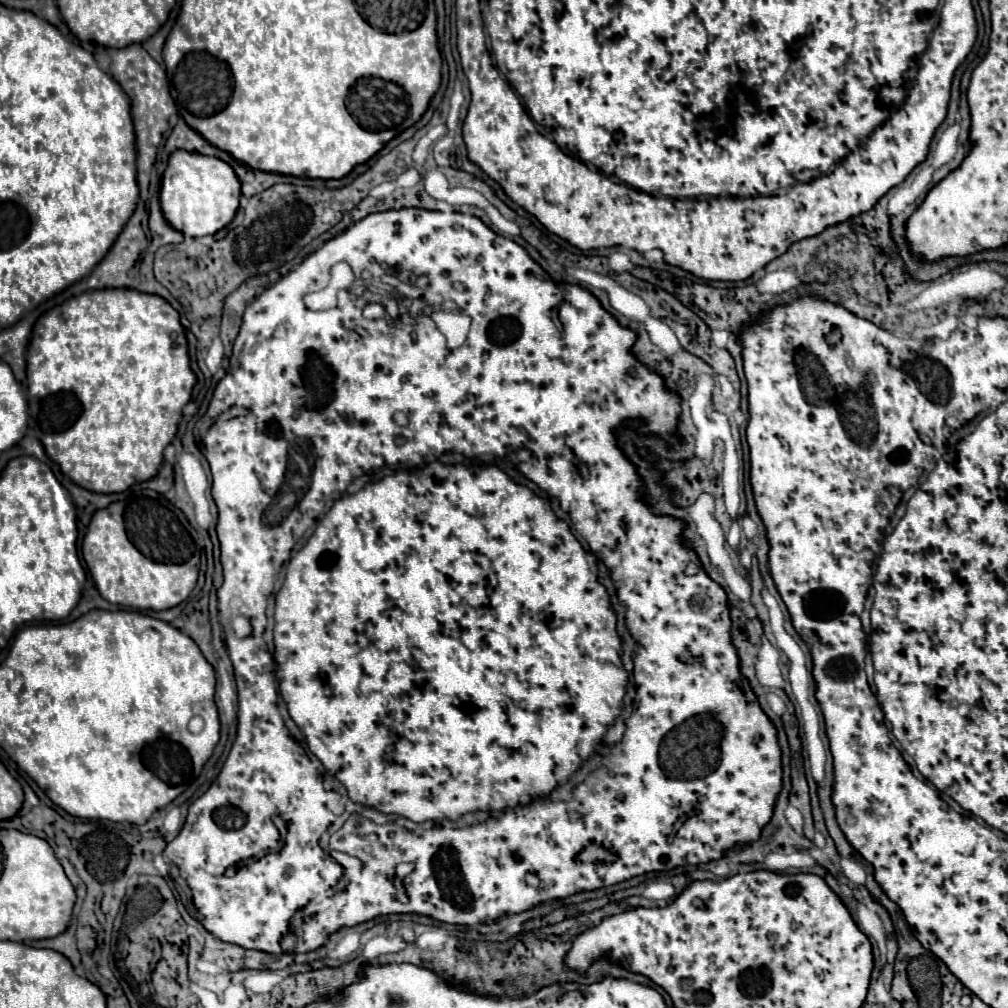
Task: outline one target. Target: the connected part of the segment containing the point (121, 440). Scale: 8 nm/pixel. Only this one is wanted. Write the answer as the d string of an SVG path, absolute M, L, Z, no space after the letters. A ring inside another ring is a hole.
M104 288L84 292L74 296L60 306L54 306L46 314L42 314L32 330L30 346L28 346L28 360L26 360L26 374L28 374L28 412L30 412L30 430L32 434L44 444L46 454L50 460L60 464L62 472L74 480L78 486L92 490L92 492L124 492L134 482L144 482L156 476L158 466L162 464L162 452L174 438L178 430L178 422L182 416L182 408L188 404L192 396L192 388L196 384L196 376L190 367L188 346L184 328L180 324L178 312L160 296L144 294L132 288Z

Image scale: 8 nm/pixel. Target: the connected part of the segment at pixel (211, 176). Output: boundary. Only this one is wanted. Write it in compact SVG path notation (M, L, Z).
M176 150L170 156L168 168L162 176L160 206L170 226L184 236L206 236L218 232L234 218L238 210L238 200L240 182L228 162L186 150Z

